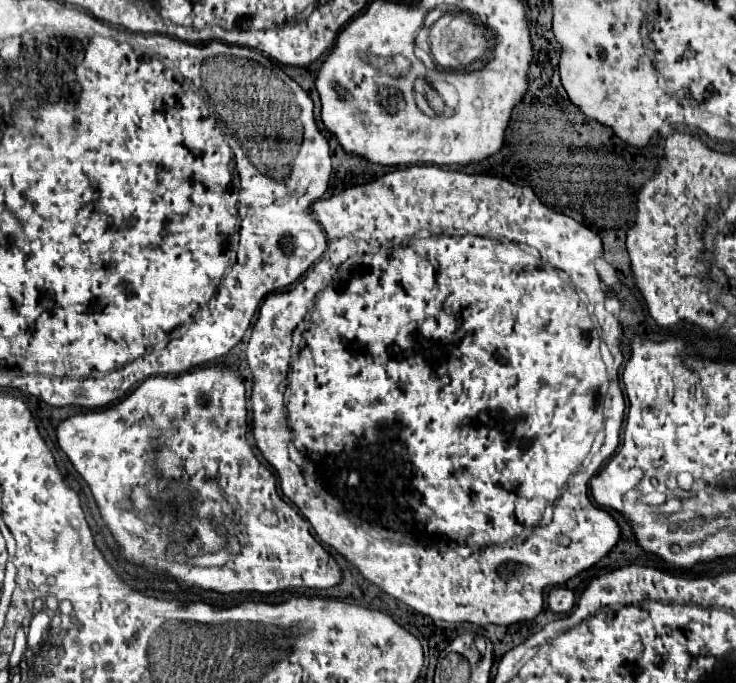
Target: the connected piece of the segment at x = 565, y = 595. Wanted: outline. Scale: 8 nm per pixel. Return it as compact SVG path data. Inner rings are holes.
M552 588L550 594L548 594L548 606L552 612L556 614L566 614L572 610L574 606L574 592L568 590L568 588Z

